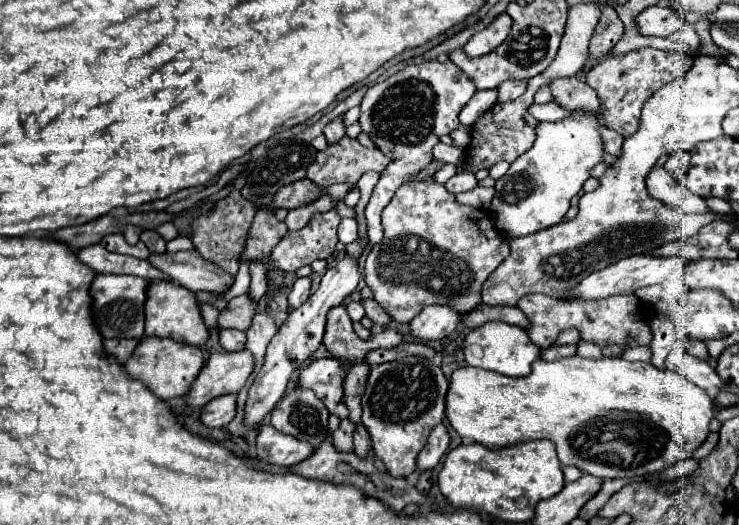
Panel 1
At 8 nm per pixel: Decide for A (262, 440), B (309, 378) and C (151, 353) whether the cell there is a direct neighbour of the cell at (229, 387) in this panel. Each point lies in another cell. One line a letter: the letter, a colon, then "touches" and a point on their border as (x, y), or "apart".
A: apart
B: apart
C: touches (194, 378)

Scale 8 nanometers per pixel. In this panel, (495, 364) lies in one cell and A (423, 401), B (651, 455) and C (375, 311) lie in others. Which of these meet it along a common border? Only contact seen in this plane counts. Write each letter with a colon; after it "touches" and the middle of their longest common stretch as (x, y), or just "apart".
A: apart
B: touches (501, 373)
C: apart

